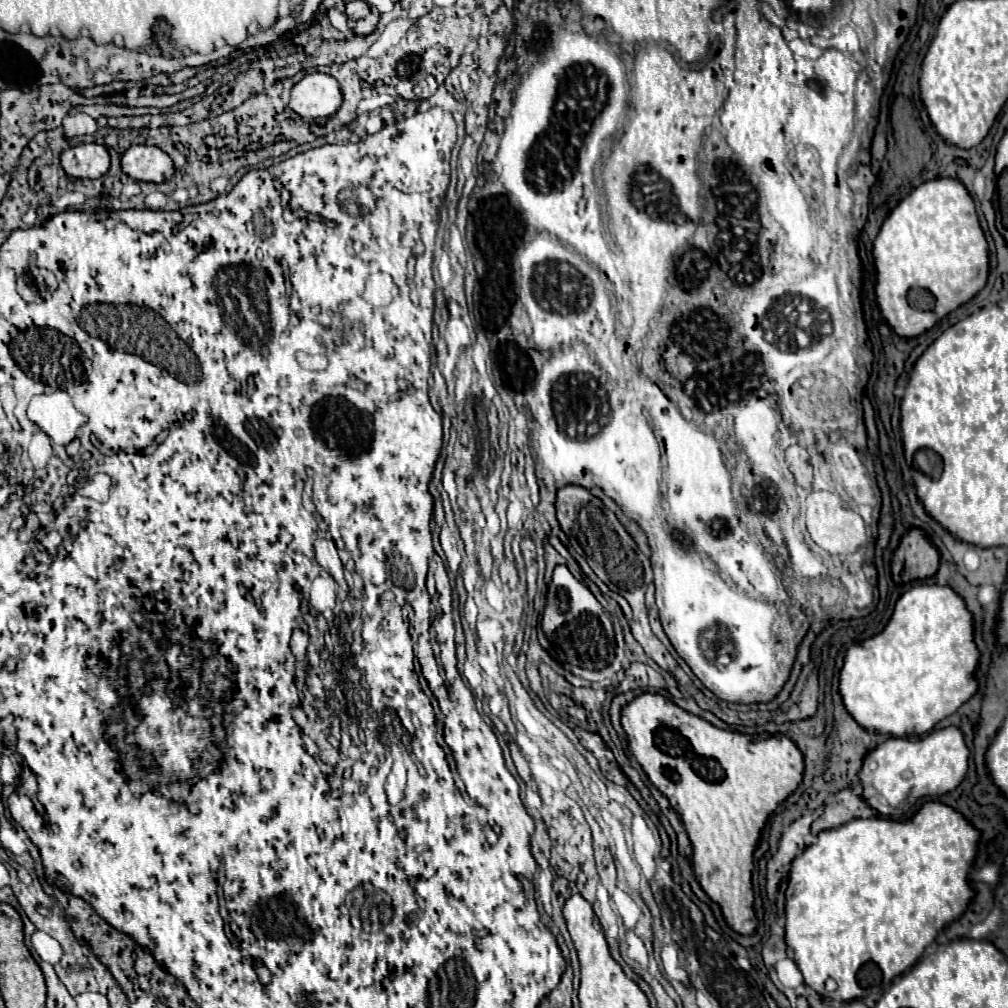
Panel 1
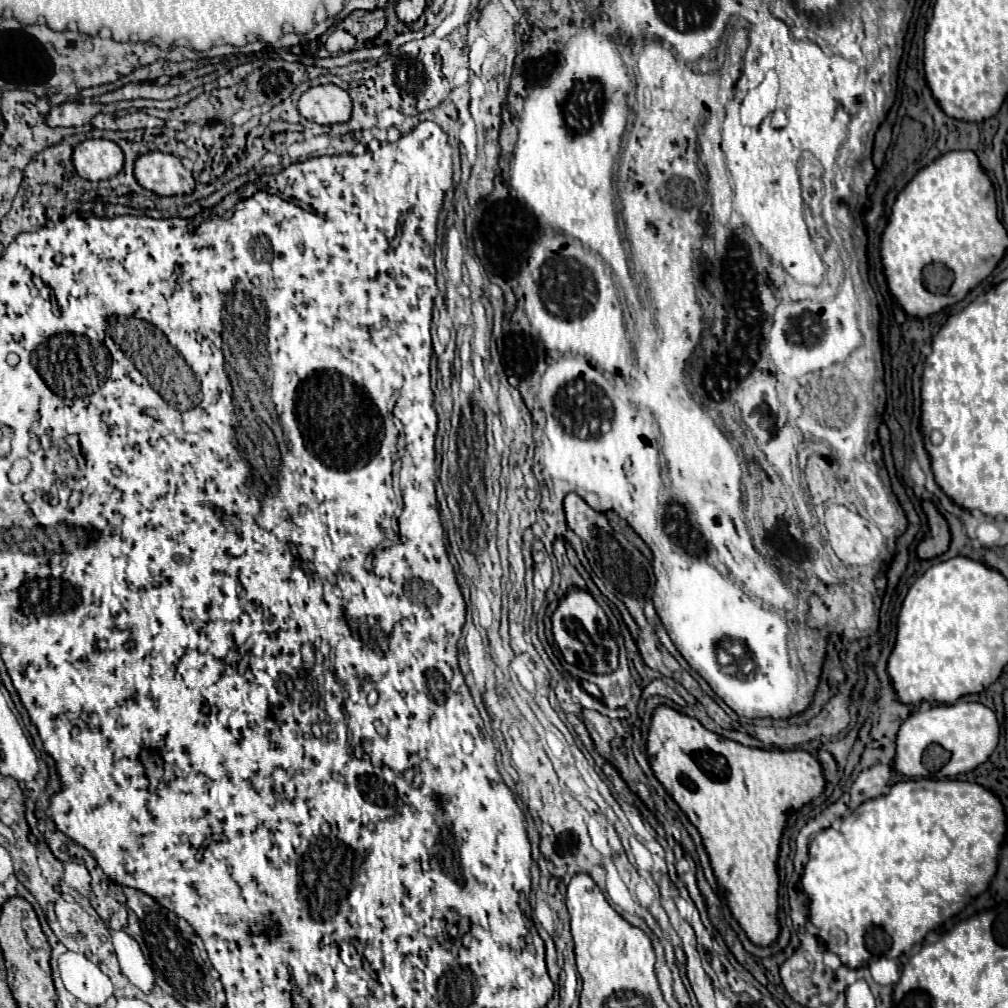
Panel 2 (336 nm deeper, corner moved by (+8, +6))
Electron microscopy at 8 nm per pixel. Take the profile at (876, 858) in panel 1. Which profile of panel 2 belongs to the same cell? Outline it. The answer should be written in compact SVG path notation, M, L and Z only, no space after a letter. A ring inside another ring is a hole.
M910 779L910 781L900 781L896 785L890 787L888 795L876 797L876 799L868 799L864 801L856 811L852 811L840 825L840 829L824 829L820 831L812 845L810 845L810 859L804 865L804 873L802 873L802 889L808 895L808 917L812 921L812 925L818 929L818 937L824 941L826 949L830 953L836 953L842 961L842 965L850 967L850 969L858 969L868 965L872 959L896 959L900 955L910 953L914 943L922 943L926 933L934 927L938 927L940 923L944 923L944 919L954 917L956 913L960 913L966 903L970 899L974 899L976 895L984 893L996 873L996 857L998 857L998 847L1004 839L1006 833L1006 819L1004 819L1004 807L998 801L996 795L992 795L988 789L984 789L978 783L968 783L958 779Z

